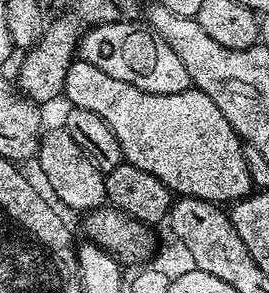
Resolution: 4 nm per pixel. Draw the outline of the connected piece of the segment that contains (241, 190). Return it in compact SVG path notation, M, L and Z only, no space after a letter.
M79 57L69 65L63 95L70 106L97 113L97 117L117 133L124 160L137 165L137 169L145 169L145 173L153 173L153 177L157 177L157 181L165 184L176 196L188 195L210 203L230 205L252 194L249 165L245 165L243 152L245 144L233 125L225 121L225 113L221 113L221 109L217 109L203 91L188 89L181 93L149 93L145 89L137 89L137 85L129 85L129 81L109 77L105 69L97 69L97 65L89 65L89 61Z

